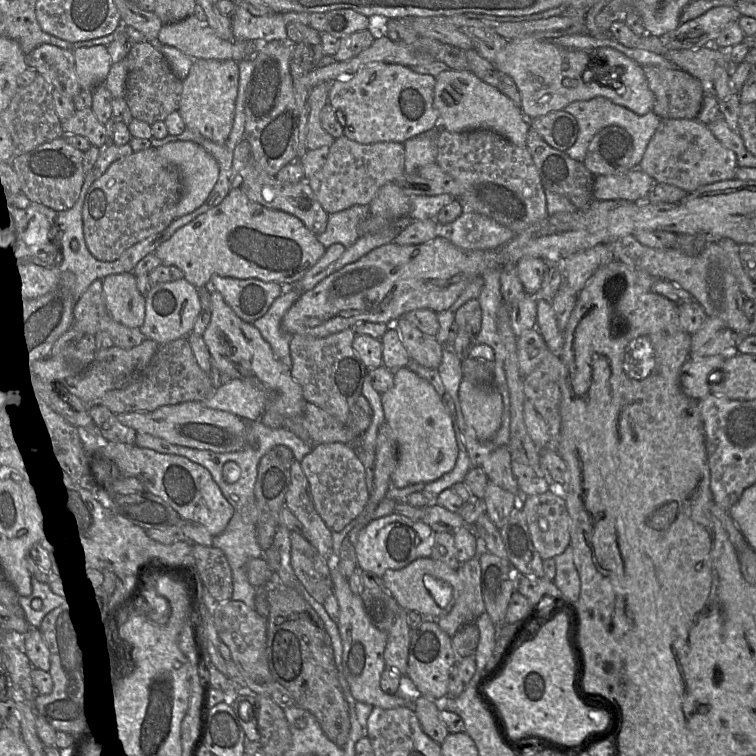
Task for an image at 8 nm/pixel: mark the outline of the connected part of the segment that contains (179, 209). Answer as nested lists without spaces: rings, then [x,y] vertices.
[[[192,141],[167,143],[157,149],[157,155],[164,163],[177,168],[181,176],[182,194],[176,207],[175,218],[189,214],[204,204],[219,176],[219,165],[216,159],[202,146]]]

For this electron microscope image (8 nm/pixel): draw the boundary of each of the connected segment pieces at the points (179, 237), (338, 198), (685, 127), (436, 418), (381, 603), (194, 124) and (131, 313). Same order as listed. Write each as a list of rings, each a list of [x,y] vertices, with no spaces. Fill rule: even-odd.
[[[236,187],[230,189],[220,204],[179,228],[154,253],[162,264],[178,267],[184,273],[185,280],[196,288],[201,288],[207,285],[212,275],[238,279],[255,278],[264,282],[277,282],[281,285],[294,284],[305,276],[325,251],[326,248],[317,236],[300,219],[287,212],[253,202],[240,187]]]
[[[343,136],[335,139],[329,147],[324,165],[308,180],[313,193],[328,213],[343,211],[355,205],[369,206],[378,190],[405,174],[404,144],[400,142],[378,142],[360,144]]]
[[[664,119],[650,139],[639,168],[652,177],[655,183],[670,184],[681,188],[687,193],[701,186],[724,180],[735,179],[738,167],[736,155],[725,148],[710,132],[707,125],[697,119]]]
[[[409,367],[399,368],[393,375],[393,387],[381,394],[385,422],[393,430],[398,445],[398,461],[391,474],[391,485],[403,488],[437,480],[453,469],[458,456],[452,417],[434,387]]]
[[[364,588],[361,597],[371,622],[387,634],[386,666],[406,676],[412,630],[407,622],[407,611],[398,605],[388,590]]]
[[[193,59],[189,74],[182,81],[178,109],[186,128],[199,133],[214,143],[223,144],[232,130],[238,87],[238,62],[234,60]]]
[[[132,272],[111,274],[103,279],[102,287],[111,317],[127,327],[140,328],[145,319],[145,297],[137,288],[136,276]]]

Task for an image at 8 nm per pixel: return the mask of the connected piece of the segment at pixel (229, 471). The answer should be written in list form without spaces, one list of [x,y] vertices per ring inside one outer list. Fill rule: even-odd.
[[[260,420],[248,422],[246,444],[238,451],[216,453],[210,450],[200,450],[186,446],[171,444],[166,440],[147,433],[137,432],[136,445],[141,448],[152,449],[163,454],[184,456],[189,460],[205,467],[219,486],[224,497],[234,509],[225,530],[213,538],[212,546],[221,549],[232,571],[233,592],[231,600],[242,601],[248,607],[255,609],[256,588],[247,578],[246,564],[250,559],[264,557],[264,551],[256,539],[256,527],[258,521],[258,509],[254,495],[254,487],[257,478],[258,464],[260,459],[274,447],[284,445],[290,448],[295,460],[301,462],[311,452],[312,447],[293,432],[285,428],[270,428]]]

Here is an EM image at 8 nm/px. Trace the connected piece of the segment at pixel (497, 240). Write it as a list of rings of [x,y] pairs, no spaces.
[[[467,210],[451,223],[437,223],[436,231],[438,236],[465,251],[496,250],[515,235],[495,220]]]

